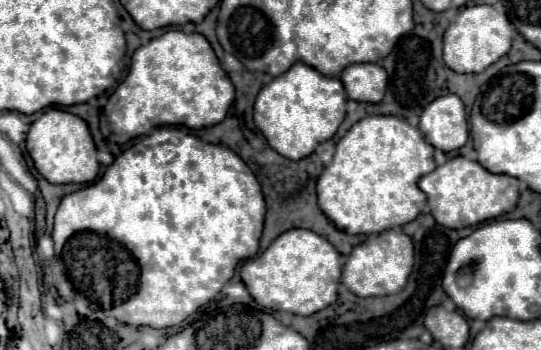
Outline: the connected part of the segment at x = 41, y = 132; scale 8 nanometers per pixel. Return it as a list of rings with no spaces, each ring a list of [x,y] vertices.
[[[50,108],[32,126],[26,136],[26,150],[34,160],[36,170],[52,184],[86,184],[98,176],[96,146],[86,122],[70,112]]]

